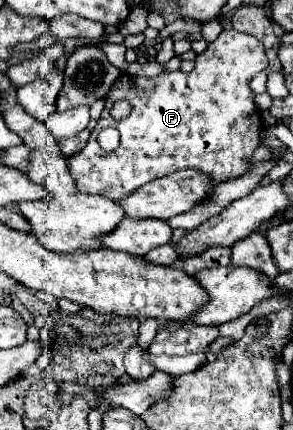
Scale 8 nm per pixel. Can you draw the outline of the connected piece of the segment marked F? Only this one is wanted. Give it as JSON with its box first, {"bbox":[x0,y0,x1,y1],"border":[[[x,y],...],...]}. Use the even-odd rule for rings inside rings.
{"bbox":[66,28,268,202],"border":[[[230,28],[222,30],[222,34],[196,56],[196,66],[188,74],[180,70],[160,74],[156,76],[156,86],[150,80],[146,82],[146,78],[124,76],[108,92],[106,108],[88,144],[66,158],[76,188],[118,202],[130,196],[138,186],[184,168],[210,174],[214,186],[244,174],[252,166],[246,156],[262,144],[262,118],[254,106],[254,94],[248,82],[266,68],[268,58],[262,42]],[[118,100],[126,100],[132,106],[130,116],[124,120],[114,120],[110,116]],[[106,126],[116,126],[120,130],[122,140],[114,152],[102,150],[96,142],[96,134]]]}

